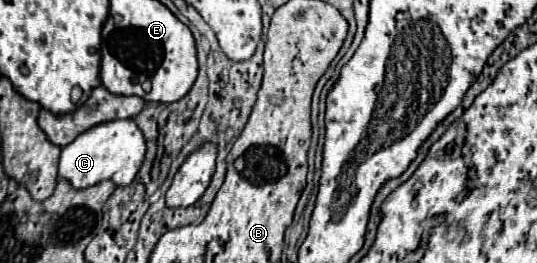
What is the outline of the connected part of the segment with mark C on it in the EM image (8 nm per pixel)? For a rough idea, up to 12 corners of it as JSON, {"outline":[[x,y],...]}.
{"outline":[[133,119],[91,127],[61,149],[75,189],[135,181],[145,137]]}

